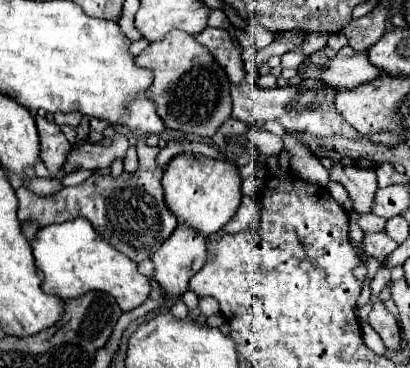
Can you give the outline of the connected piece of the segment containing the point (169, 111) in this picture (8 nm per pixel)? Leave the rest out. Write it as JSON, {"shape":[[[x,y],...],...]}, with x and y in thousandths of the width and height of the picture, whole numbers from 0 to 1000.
{"shape":[[[444,82],[410,87],[400,109],[371,114],[351,141],[341,141],[332,152],[332,174],[376,190],[376,223],[361,255],[380,277],[385,310],[410,353],[522,370],[561,321],[561,217],[522,152],[502,141],[502,130],[478,114],[468,92]]]}

